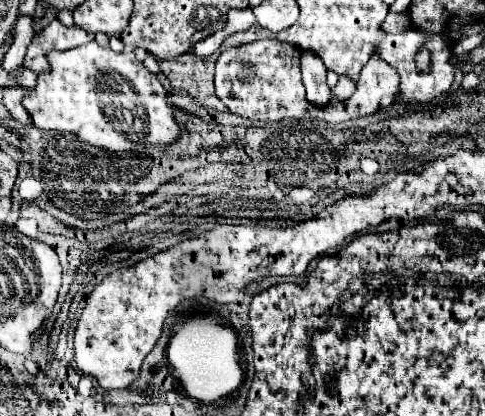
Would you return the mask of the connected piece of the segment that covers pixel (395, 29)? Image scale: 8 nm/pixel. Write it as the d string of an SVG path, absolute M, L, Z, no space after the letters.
M389 13L383 21L383 31L385 33L399 33L411 27L411 19L405 13Z

